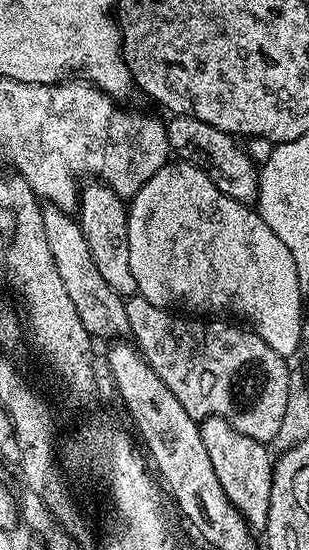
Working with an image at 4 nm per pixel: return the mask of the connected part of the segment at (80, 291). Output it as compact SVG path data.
M53 205L42 208L44 217L44 233L48 237L48 245L52 249L52 257L56 261L56 269L60 269L60 278L64 281L64 289L68 289L68 298L72 306L84 321L84 329L95 340L114 341L119 337L129 336L128 309L126 299L104 281L100 269L96 269L96 261L92 261L92 252L88 249L88 241L84 241L82 224L69 211L61 211Z

